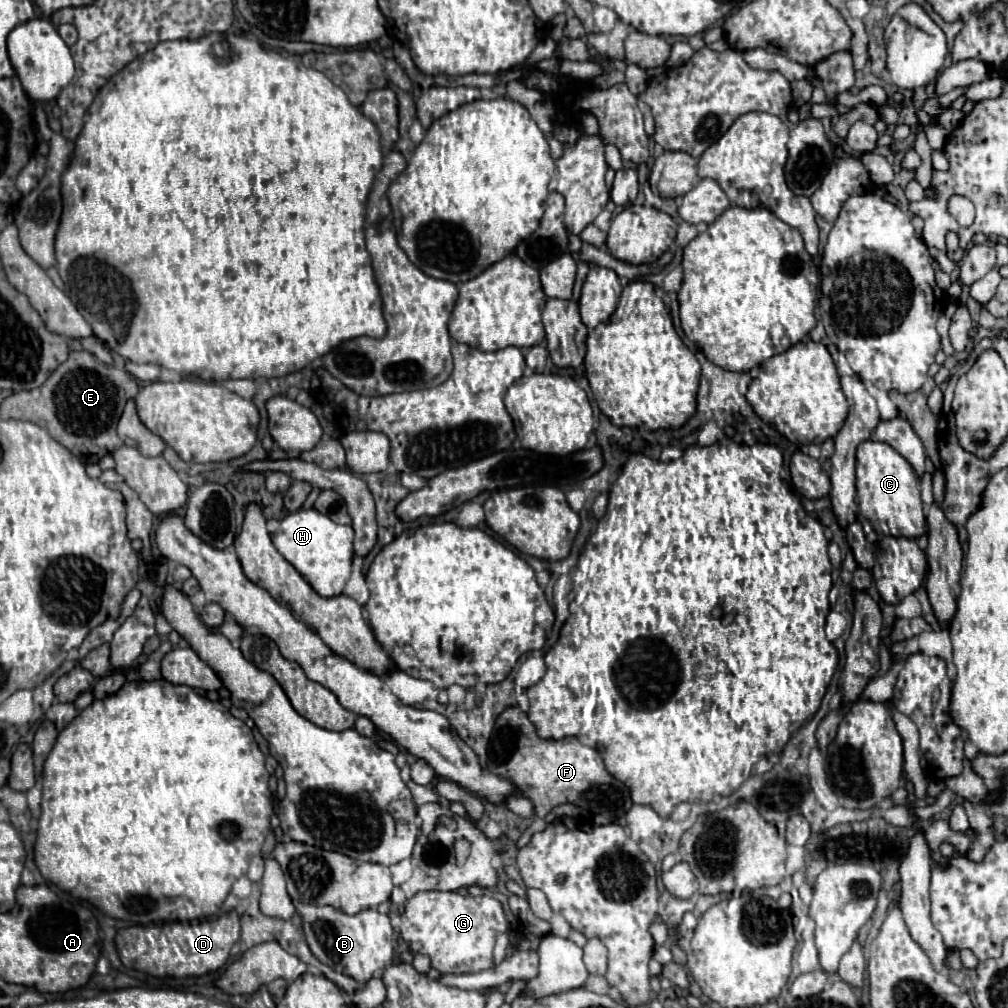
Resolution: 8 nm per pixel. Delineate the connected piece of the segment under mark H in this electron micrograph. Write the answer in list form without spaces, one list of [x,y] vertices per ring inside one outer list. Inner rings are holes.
[[[302,507],[280,521],[280,527],[274,533],[272,541],[274,547],[284,555],[284,559],[304,575],[304,579],[312,585],[312,589],[318,595],[334,597],[342,593],[352,571],[352,539],[354,529],[350,525],[334,523],[330,517],[318,513],[316,509]]]

